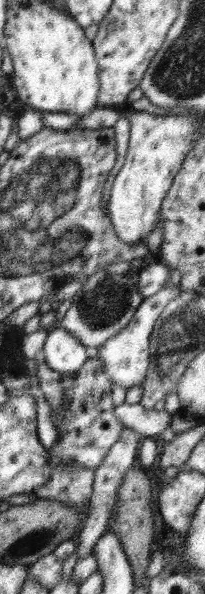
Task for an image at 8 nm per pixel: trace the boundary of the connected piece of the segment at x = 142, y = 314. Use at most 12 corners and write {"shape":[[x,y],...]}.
{"shape":[[179,285],[143,298],[130,323],[92,351],[113,384],[143,383],[149,339]]}

